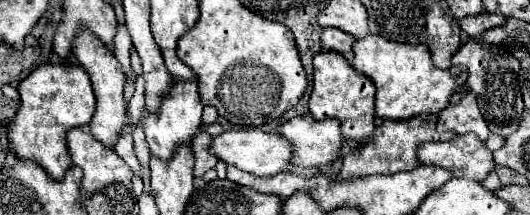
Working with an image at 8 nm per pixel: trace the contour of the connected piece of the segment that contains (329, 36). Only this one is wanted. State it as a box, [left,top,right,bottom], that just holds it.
[322,27,356,61]

